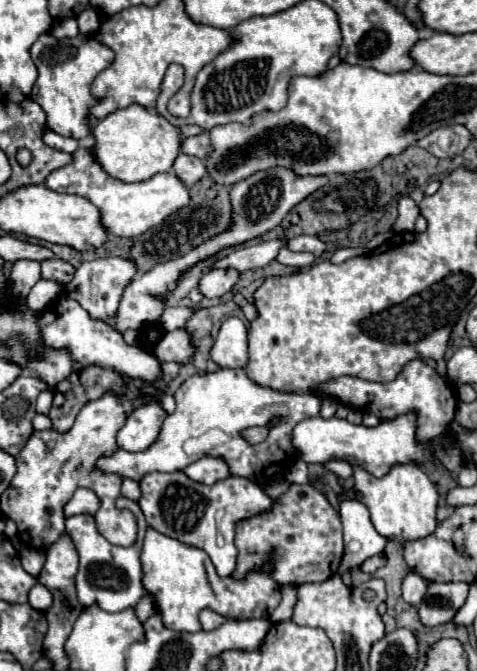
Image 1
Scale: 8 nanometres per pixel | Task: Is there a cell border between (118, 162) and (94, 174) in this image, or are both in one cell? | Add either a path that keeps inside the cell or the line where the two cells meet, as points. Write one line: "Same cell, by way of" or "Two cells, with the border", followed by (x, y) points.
Two cells, with the border (91, 145), (98, 163), (112, 177), (116, 177), (116, 179), (120, 179), (124, 183), (141, 183), (151, 179), (158, 173), (173, 172)

